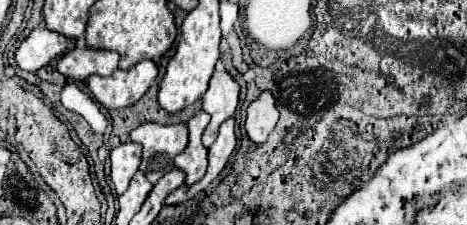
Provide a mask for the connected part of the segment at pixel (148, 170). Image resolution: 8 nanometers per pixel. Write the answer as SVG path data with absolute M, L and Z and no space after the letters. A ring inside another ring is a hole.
M142 123L130 133L130 141L142 145L140 171L150 183L158 183L174 167L174 157L188 145L188 129L184 123L158 125Z

